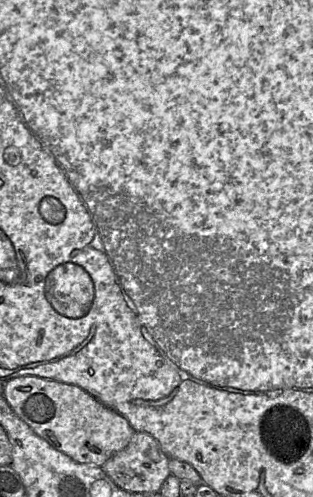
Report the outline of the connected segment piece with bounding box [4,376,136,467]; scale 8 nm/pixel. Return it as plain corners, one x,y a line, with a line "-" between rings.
38,376
16,377
4,382
4,398
36,434
78,463
102,467
111,456
126,448
136,433
126,418
76,385

